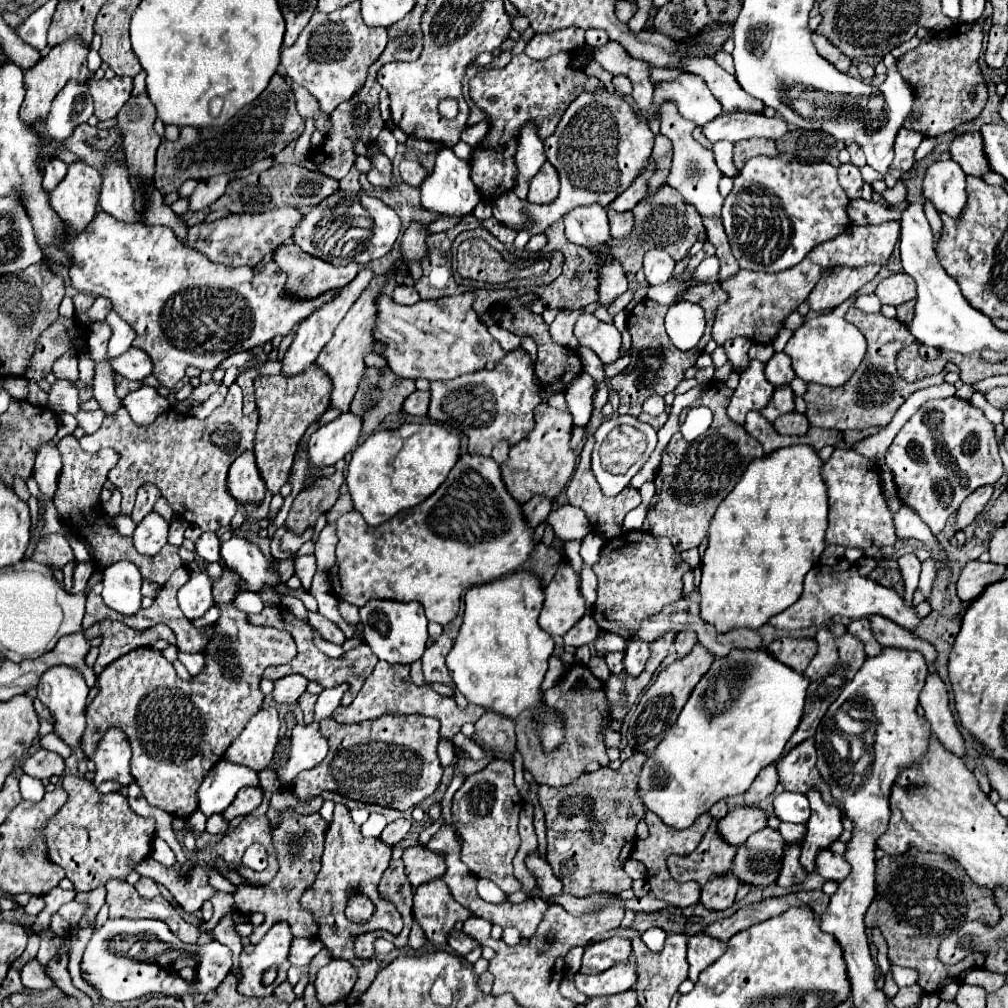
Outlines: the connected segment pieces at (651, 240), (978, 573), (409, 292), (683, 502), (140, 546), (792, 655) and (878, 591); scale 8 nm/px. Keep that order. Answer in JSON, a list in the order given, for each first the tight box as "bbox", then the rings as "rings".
[{"bbox":[610,185,706,273],"rings":[[[662,185],[656,195],[642,199],[634,207],[634,217],[636,217],[636,225],[634,225],[634,231],[630,233],[630,237],[610,241],[610,251],[622,263],[626,273],[640,271],[642,259],[644,259],[646,251],[650,251],[650,249],[660,247],[660,249],[668,251],[674,261],[680,261],[682,257],[688,255],[690,247],[696,241],[706,239],[700,213],[696,213],[696,209],[692,209],[692,205],[688,205],[684,201],[684,197],[680,197],[680,193],[676,193],[676,189],[672,189],[670,185]]]},{"bbox":[958,561,1006,601],"rings":[[[968,561],[958,577],[958,597],[962,601],[974,601],[988,583],[996,583],[1004,575],[1006,567],[996,563],[982,563],[982,561]]]},{"bbox":[392,285,420,305],"rings":[[[398,285],[398,287],[394,287],[392,299],[394,299],[396,303],[406,303],[406,305],[412,305],[412,303],[420,301],[420,295],[416,293],[416,289],[414,289],[414,287],[404,287],[404,285]]]},{"bbox":[646,381,764,553],"rings":[[[712,381],[710,385],[716,387],[704,391],[694,405],[710,407],[710,411],[714,413],[714,421],[710,429],[692,443],[688,443],[680,433],[672,435],[654,479],[656,495],[646,515],[650,521],[650,531],[656,537],[668,537],[680,553],[698,547],[706,539],[708,525],[720,501],[740,481],[748,463],[764,455],[762,445],[754,437],[750,437],[742,425],[732,423],[726,415],[732,389],[728,389],[726,383],[720,381]]]},{"bbox":[134,513,168,555],"rings":[[[148,513],[134,529],[134,547],[142,555],[156,555],[168,537],[168,523],[158,513]]]},{"bbox":[766,637,818,673],"rings":[[[780,637],[774,643],[770,643],[766,647],[766,651],[772,653],[772,657],[782,661],[790,669],[796,669],[800,673],[800,671],[804,671],[808,667],[812,657],[816,655],[816,647],[818,645],[816,645],[814,639],[788,639],[788,637]]]},{"bbox":[770,559,920,631],"rings":[[[844,559],[844,561],[836,563],[834,567],[816,565],[806,575],[802,597],[794,605],[790,605],[786,611],[782,611],[780,615],[774,615],[770,619],[770,623],[776,629],[790,631],[790,629],[804,629],[804,627],[812,627],[812,625],[826,625],[834,615],[860,619],[860,617],[868,617],[868,615],[876,613],[876,615],[882,615],[888,619],[888,611],[890,611],[890,619],[908,631],[914,631],[920,625],[920,617],[918,617],[914,605],[906,605],[906,601],[894,589],[882,587],[882,585],[874,583],[872,579],[862,577],[858,573],[858,569]]]}]

